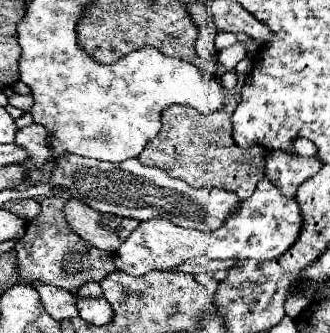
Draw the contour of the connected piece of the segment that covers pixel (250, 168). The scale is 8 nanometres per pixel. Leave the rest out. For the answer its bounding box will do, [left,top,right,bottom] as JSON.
[139,96,265,200]

